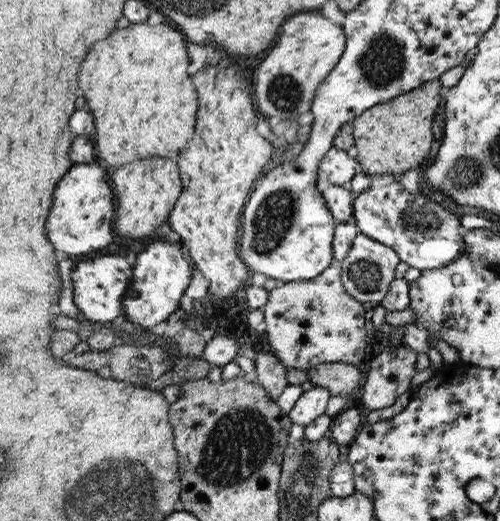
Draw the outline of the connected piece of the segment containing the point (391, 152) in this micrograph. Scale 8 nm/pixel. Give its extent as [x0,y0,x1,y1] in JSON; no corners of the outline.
[352,79,443,176]

